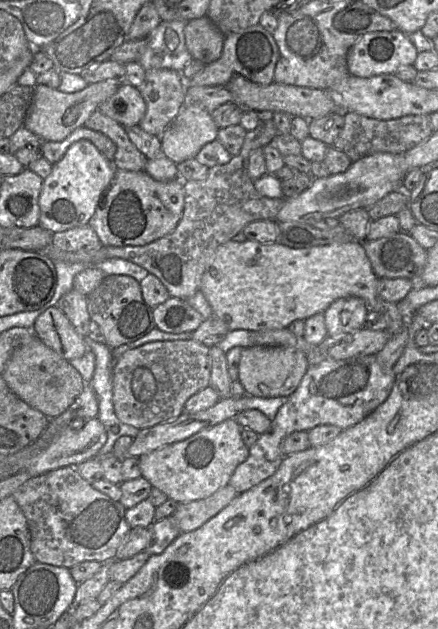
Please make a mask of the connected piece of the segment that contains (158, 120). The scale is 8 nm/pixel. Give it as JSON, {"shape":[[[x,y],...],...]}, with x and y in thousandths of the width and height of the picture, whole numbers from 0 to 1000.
{"shape":[[[340,110],[331,111],[324,135],[311,140],[317,140],[333,165],[331,183],[315,199],[336,211],[365,218],[420,170],[427,129],[400,111]]]}

